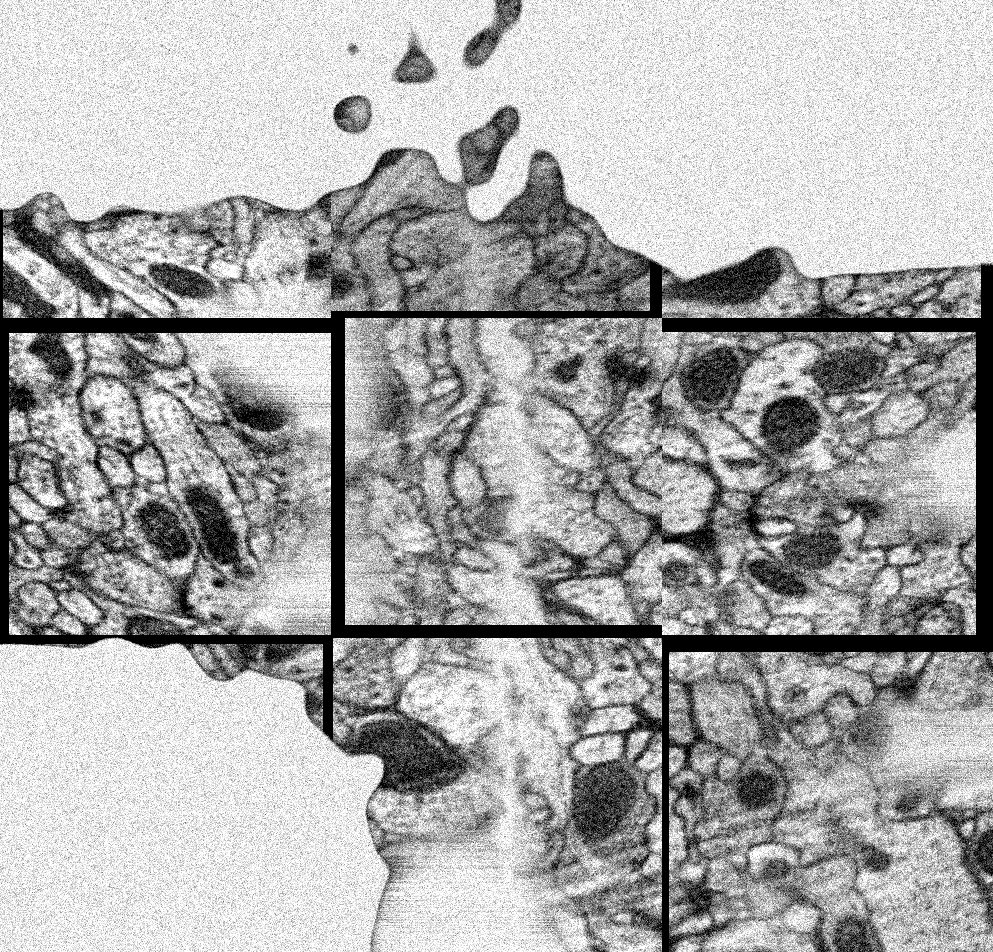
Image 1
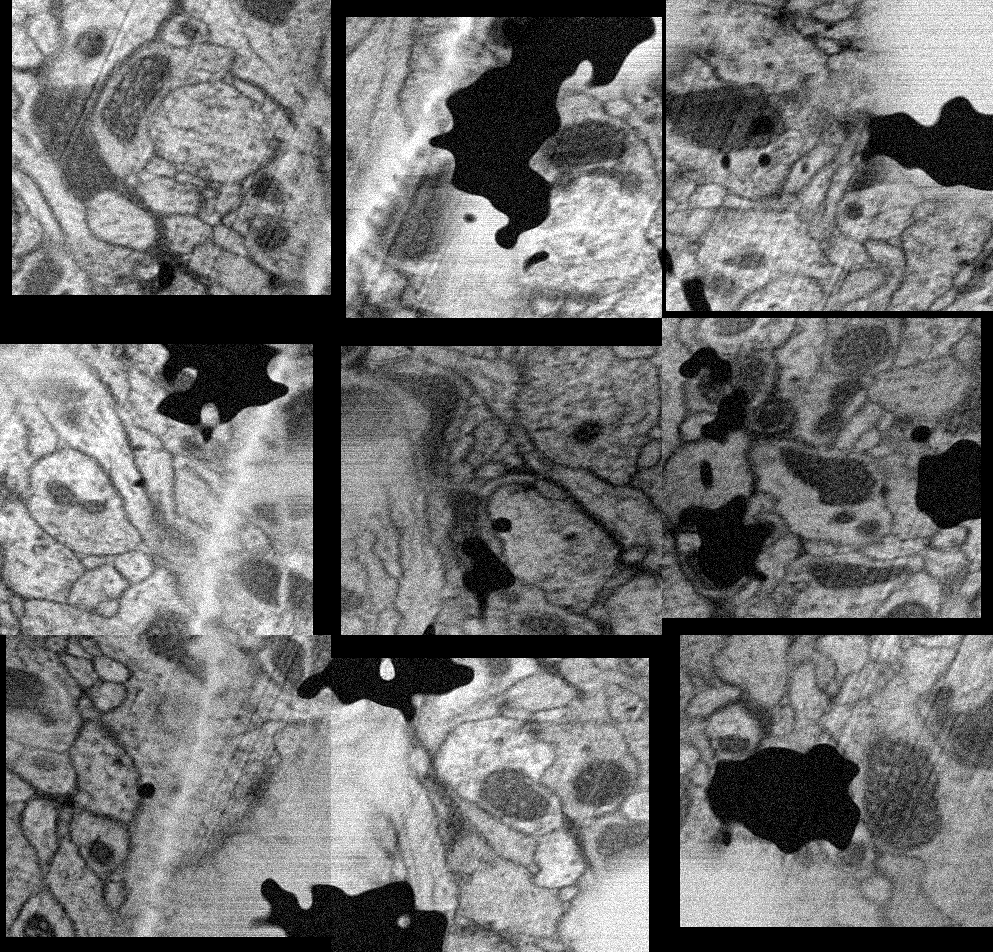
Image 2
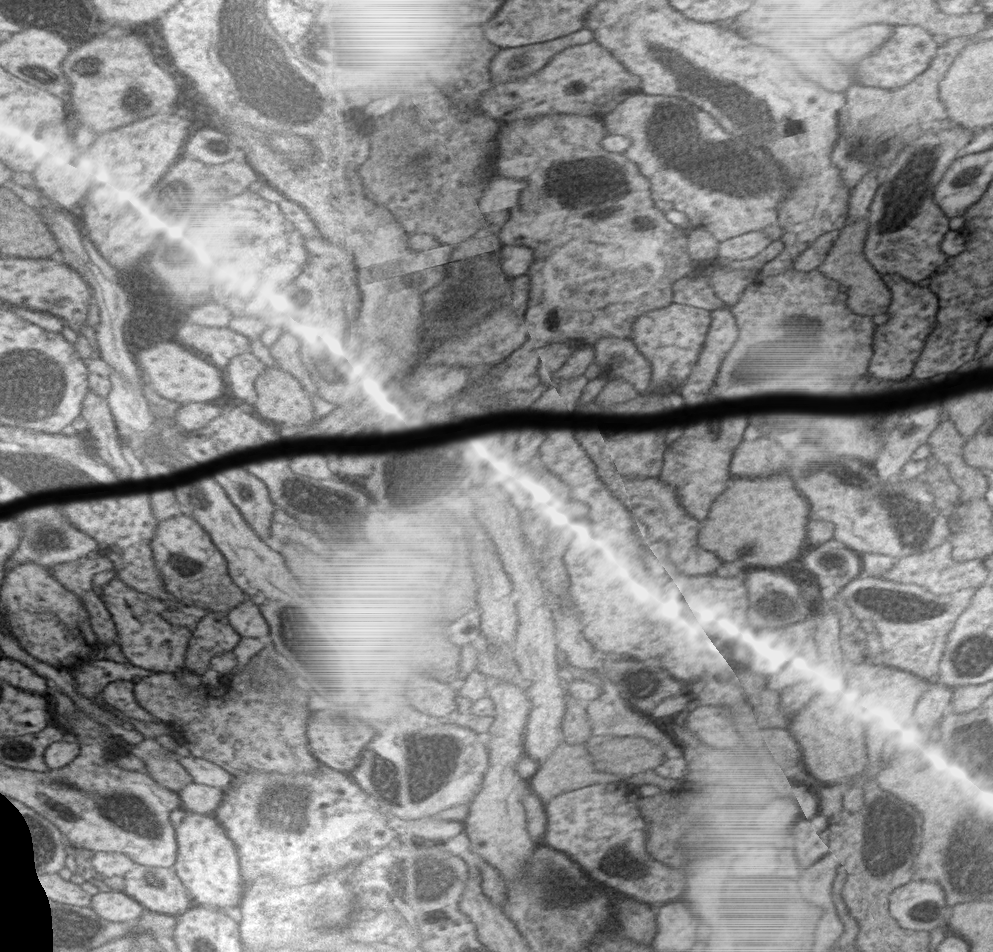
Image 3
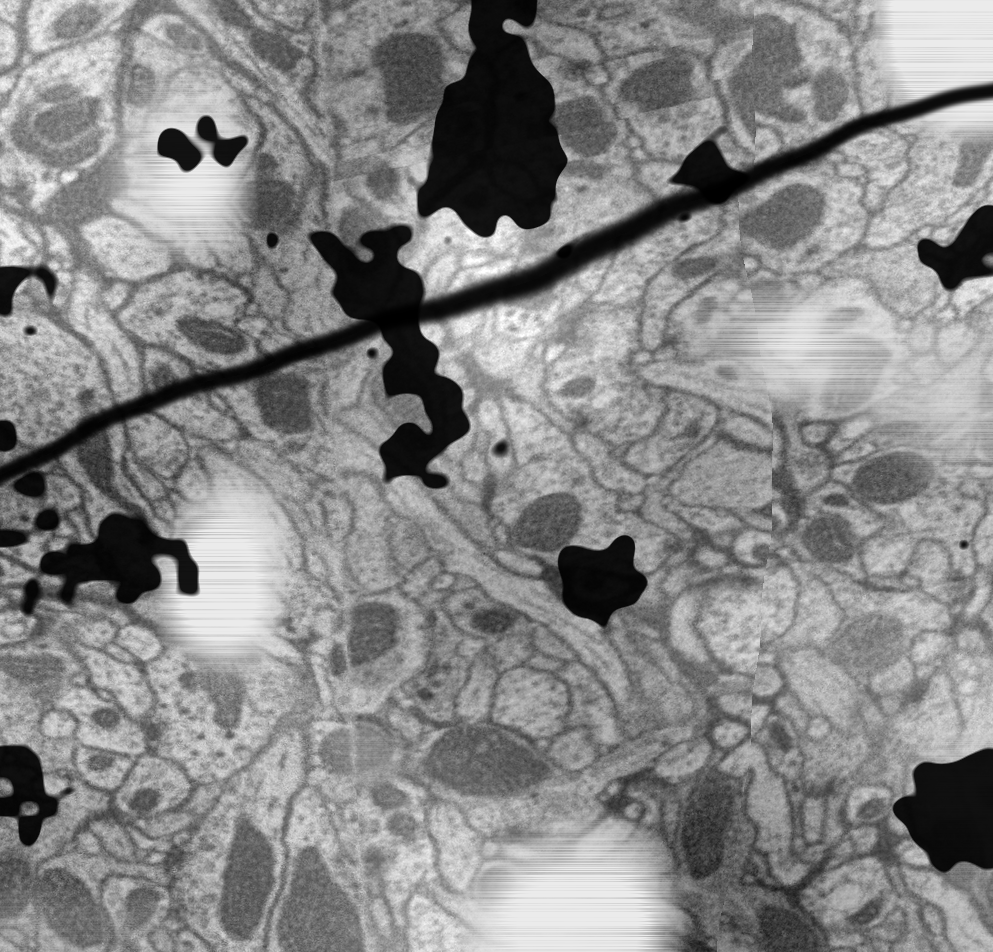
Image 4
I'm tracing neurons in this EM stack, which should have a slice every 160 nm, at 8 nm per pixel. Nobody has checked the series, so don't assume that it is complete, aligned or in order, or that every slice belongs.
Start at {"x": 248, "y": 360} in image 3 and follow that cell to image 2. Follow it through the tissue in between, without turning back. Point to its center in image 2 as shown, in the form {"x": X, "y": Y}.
{"x": 181, "y": 233}

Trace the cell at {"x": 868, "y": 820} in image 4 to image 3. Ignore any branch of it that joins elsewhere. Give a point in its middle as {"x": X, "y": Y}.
{"x": 924, "y": 905}

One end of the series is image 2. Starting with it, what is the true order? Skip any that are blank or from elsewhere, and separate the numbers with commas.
2, 3, 1, 4

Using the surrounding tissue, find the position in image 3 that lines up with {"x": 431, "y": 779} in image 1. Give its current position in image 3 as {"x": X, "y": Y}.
{"x": 582, "y": 904}

